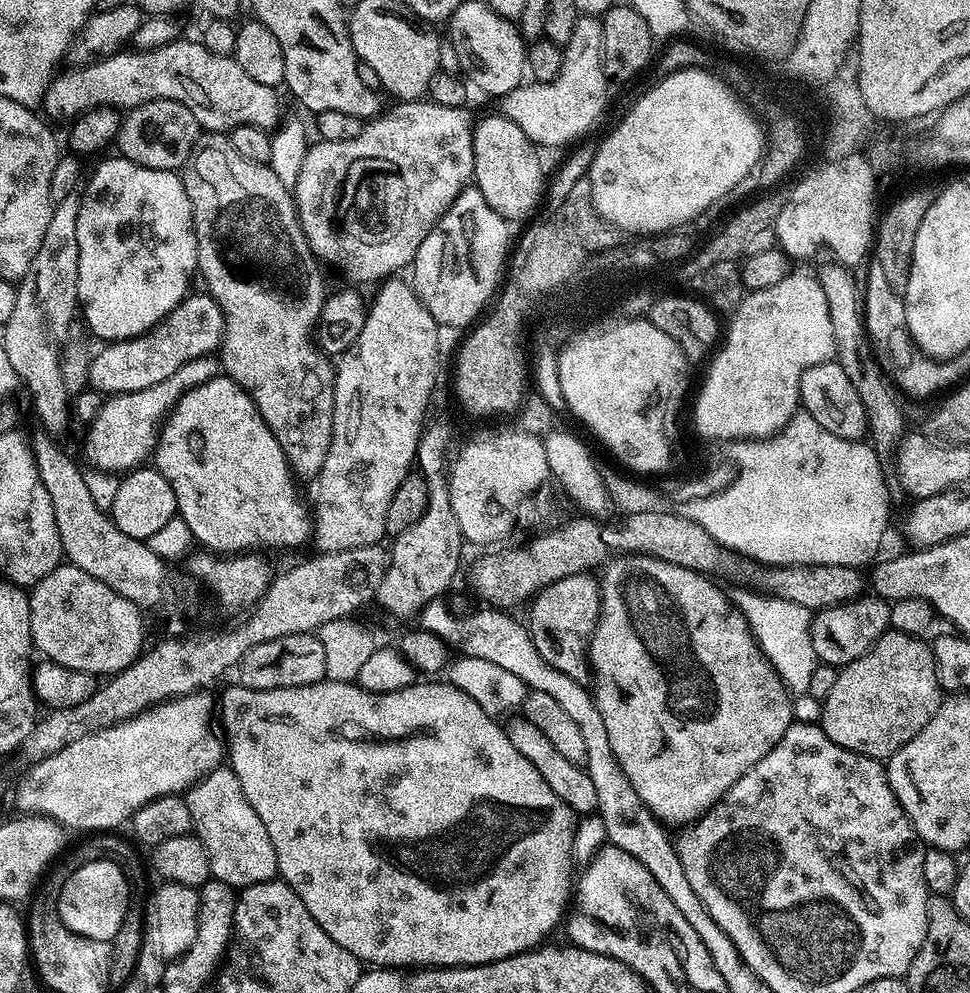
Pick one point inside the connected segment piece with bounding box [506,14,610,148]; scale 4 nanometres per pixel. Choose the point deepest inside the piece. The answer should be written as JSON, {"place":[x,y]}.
{"place":[553,114]}

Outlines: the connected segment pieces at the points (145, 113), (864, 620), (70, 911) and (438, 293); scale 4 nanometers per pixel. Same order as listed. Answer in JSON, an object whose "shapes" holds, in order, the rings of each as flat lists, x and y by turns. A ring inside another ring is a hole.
{"shapes":[[[151,100,131,109,121,119,115,143,120,144,119,155,125,160,154,170,170,172,183,169,198,139,198,125,194,114,177,100]],[[866,594,849,604,819,609,812,617,814,654,821,665,832,665,837,670,845,664,862,658,878,642,883,632,890,628,892,604,875,594]],[[101,858,74,870,74,874,66,878,58,898,58,912,74,934,110,942,114,934,118,934,122,917,128,913,129,899,127,878,111,860]],[[465,186,456,202,443,212,430,234,426,234,422,246,418,246,416,259,410,265,410,283,441,329,466,327,480,311,479,316,489,307,490,301,497,295,506,272,506,261,510,256,508,228,509,221,488,205,479,188]]]}

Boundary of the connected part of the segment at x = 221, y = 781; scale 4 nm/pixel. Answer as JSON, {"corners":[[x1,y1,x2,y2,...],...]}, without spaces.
{"corners":[[231,766,215,768,203,776,197,784,187,789,186,799,194,835,202,842,202,846,206,846,206,854,210,854,210,870,215,879,228,883,235,890,277,879,276,855,274,845,270,843,270,834,266,834,266,826,262,826,262,818,258,818,254,806,246,802,246,794,242,794,242,782,238,782,238,774,234,774]]}

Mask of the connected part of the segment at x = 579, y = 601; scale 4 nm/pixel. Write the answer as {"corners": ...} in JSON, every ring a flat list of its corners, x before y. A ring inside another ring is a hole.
{"corners":[[587,572,576,573,572,577,562,578,554,581,550,586,541,588,535,596,531,597,532,609,528,612,528,620,526,619,527,630,532,636,538,654,542,654,542,658,554,670,561,671,562,674,566,674,566,678,572,678,574,682,582,685,587,685,590,680,590,645,592,636,596,633,596,626,600,621,602,584,597,577,596,580,594,577,596,576]]}

